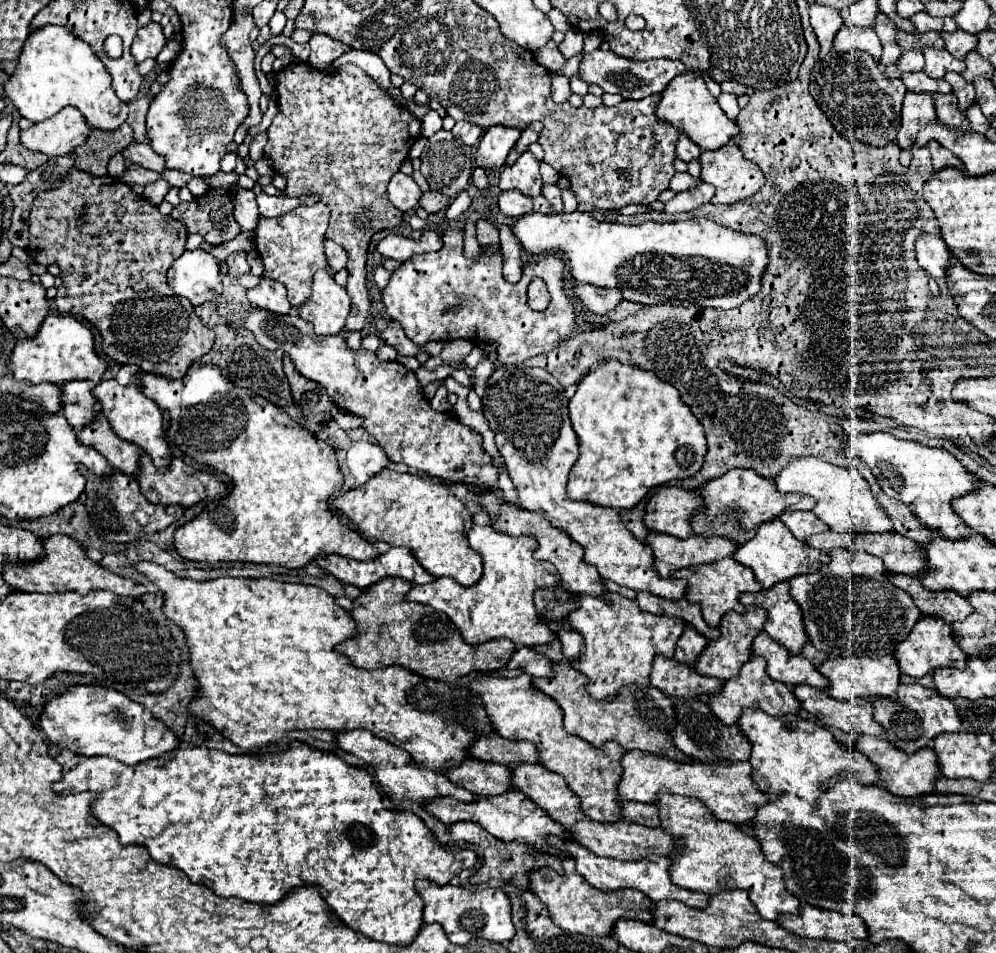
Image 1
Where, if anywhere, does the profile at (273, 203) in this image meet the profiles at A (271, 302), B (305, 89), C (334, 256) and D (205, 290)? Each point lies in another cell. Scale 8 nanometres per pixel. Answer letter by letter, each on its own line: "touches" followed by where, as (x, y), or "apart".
A: apart
B: touches (303, 195)
C: apart
D: apart

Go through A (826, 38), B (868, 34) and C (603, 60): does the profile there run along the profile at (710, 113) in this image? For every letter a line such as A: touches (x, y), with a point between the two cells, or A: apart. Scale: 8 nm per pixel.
A: apart
B: apart
C: touches (672, 79)

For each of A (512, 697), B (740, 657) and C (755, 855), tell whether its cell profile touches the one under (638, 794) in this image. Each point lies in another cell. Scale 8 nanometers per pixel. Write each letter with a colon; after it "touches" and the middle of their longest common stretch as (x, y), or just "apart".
A: touches (621, 777)
B: apart
C: touches (702, 802)

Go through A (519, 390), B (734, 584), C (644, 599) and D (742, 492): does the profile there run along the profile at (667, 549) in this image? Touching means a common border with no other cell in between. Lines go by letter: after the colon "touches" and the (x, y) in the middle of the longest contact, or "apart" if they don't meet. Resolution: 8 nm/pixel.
A: touches (653, 563)
B: touches (714, 561)
C: apart
D: touches (718, 536)

